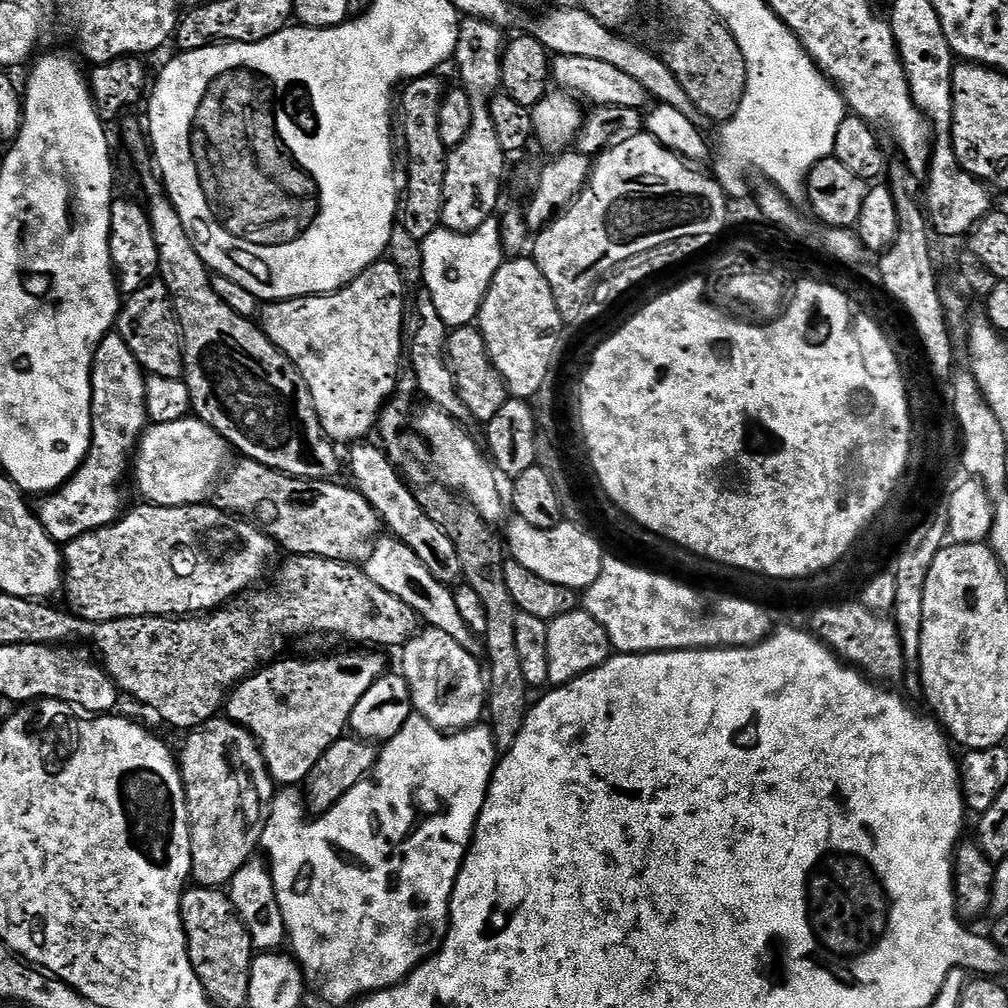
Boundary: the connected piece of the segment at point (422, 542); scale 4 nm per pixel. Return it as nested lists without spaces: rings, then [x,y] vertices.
[[[360,446],[351,449],[355,487],[367,498],[370,506],[374,506],[374,510],[379,514],[381,523],[387,531],[406,546],[410,546],[410,550],[418,554],[418,562],[422,562],[422,566],[426,566],[426,570],[430,570],[430,574],[434,574],[438,582],[449,586],[459,585],[462,577],[458,550],[454,550],[454,542],[450,542],[446,530],[442,530],[442,526],[438,526],[438,522],[434,522],[434,518],[430,518],[430,514],[422,510],[416,492],[404,485],[403,478],[405,477],[392,463],[387,451],[377,448],[372,448],[369,452],[363,452]]]

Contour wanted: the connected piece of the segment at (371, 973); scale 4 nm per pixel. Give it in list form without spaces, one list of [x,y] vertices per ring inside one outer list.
[[[413,714],[394,734],[394,738],[383,741],[376,765],[358,786],[351,788],[328,812],[319,813],[312,820],[306,817],[304,797],[295,787],[288,786],[277,791],[272,797],[272,806],[268,809],[268,818],[264,822],[264,833],[260,839],[260,848],[266,857],[266,863],[272,870],[274,890],[278,894],[278,906],[282,906],[284,931],[290,941],[291,955],[300,963],[307,987],[312,988],[328,1004],[348,1004],[369,996],[371,992],[381,992],[393,988],[409,976],[423,960],[430,959],[442,946],[448,933],[448,916],[452,912],[452,891],[460,873],[460,867],[468,848],[472,845],[472,833],[476,830],[478,814],[484,805],[492,775],[498,763],[498,749],[492,729],[488,726],[463,728],[461,732],[442,732],[435,728],[425,716]]]

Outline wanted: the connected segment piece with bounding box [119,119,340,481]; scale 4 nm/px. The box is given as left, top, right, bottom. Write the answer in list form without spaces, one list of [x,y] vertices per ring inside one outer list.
[[[125,119],[119,125],[120,136],[124,139],[124,148],[140,175],[140,188],[144,191],[146,209],[150,226],[153,228],[154,240],[158,248],[158,278],[166,286],[180,323],[180,333],[184,339],[184,384],[190,390],[192,412],[195,419],[206,422],[233,449],[241,453],[243,459],[253,460],[262,466],[272,468],[276,472],[284,472],[288,476],[297,476],[303,480],[335,481],[340,472],[340,456],[337,445],[322,430],[322,422],[318,418],[318,410],[314,410],[314,398],[310,398],[310,390],[302,378],[302,374],[290,362],[284,352],[279,352],[270,342],[259,323],[249,317],[239,316],[218,294],[214,294],[210,270],[202,262],[198,250],[190,242],[190,234],[186,234],[186,226],[182,226],[182,218],[178,218],[178,210],[164,189],[163,179],[154,167],[154,153],[150,147],[145,125],[136,120]]]

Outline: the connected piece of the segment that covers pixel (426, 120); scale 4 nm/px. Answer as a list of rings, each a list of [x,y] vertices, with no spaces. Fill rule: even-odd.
[[[433,74],[431,76],[419,76],[416,80],[409,80],[403,85],[402,91],[404,91],[404,93],[402,93],[401,96],[399,93],[398,96],[398,124],[399,127],[404,128],[405,130],[407,149],[410,152],[409,184],[406,189],[406,195],[402,200],[402,228],[404,224],[405,230],[408,231],[409,238],[416,240],[415,242],[424,241],[430,233],[441,227],[440,215],[442,214],[442,202],[444,201],[444,162],[446,159],[446,149],[442,142],[442,138],[438,138],[438,114],[440,113],[440,107],[442,106],[442,102],[446,95],[446,87],[444,88],[443,82],[440,81],[438,77],[439,75]]]

